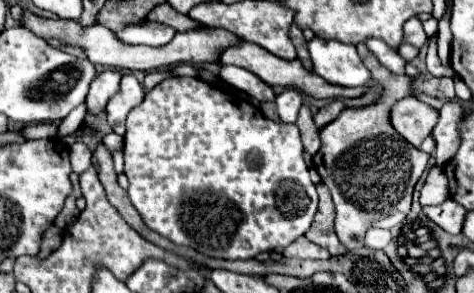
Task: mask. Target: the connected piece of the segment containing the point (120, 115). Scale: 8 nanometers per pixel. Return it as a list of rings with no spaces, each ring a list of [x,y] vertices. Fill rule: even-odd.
[[[124,75],[120,81],[120,91],[108,101],[106,113],[108,113],[108,123],[120,136],[124,136],[126,131],[126,118],[130,109],[140,105],[144,99],[144,89],[138,83],[134,75]]]

